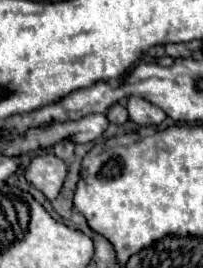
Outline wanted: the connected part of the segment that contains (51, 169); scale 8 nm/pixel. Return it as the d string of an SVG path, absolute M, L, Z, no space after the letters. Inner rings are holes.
M41 154L31 160L25 176L49 200L55 200L67 178L67 162L59 160L55 154Z

